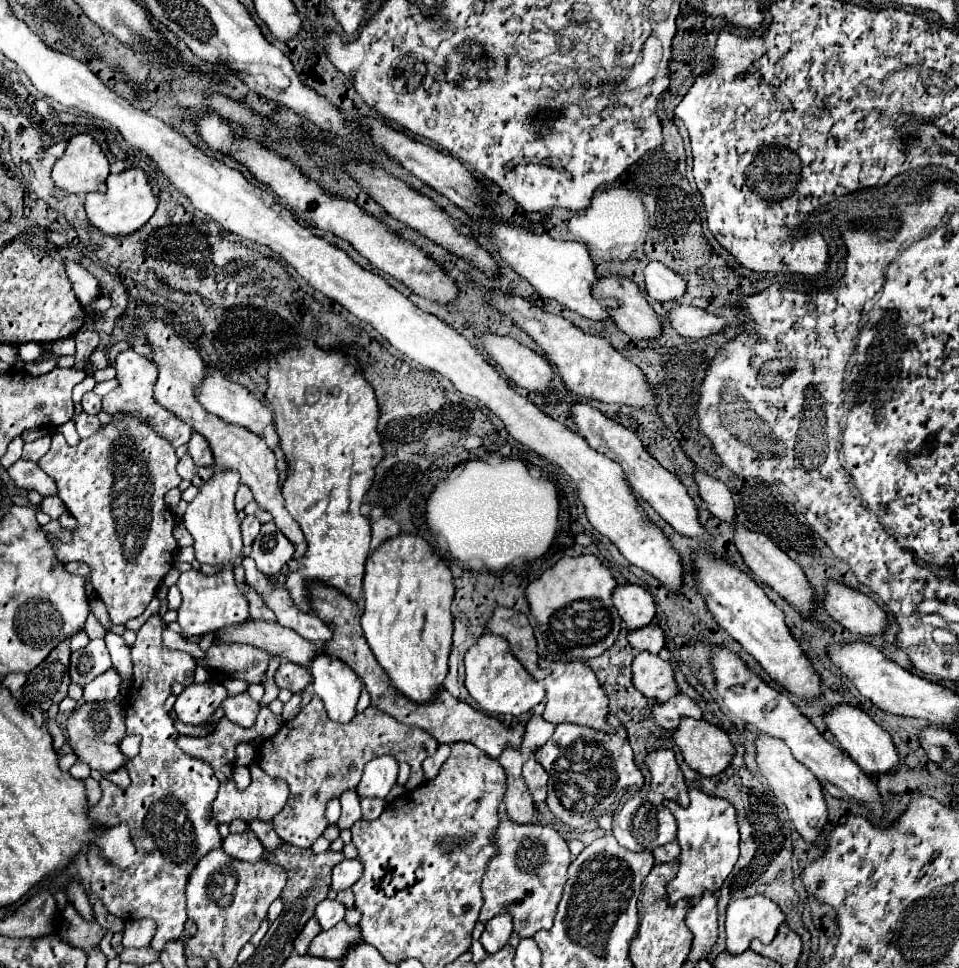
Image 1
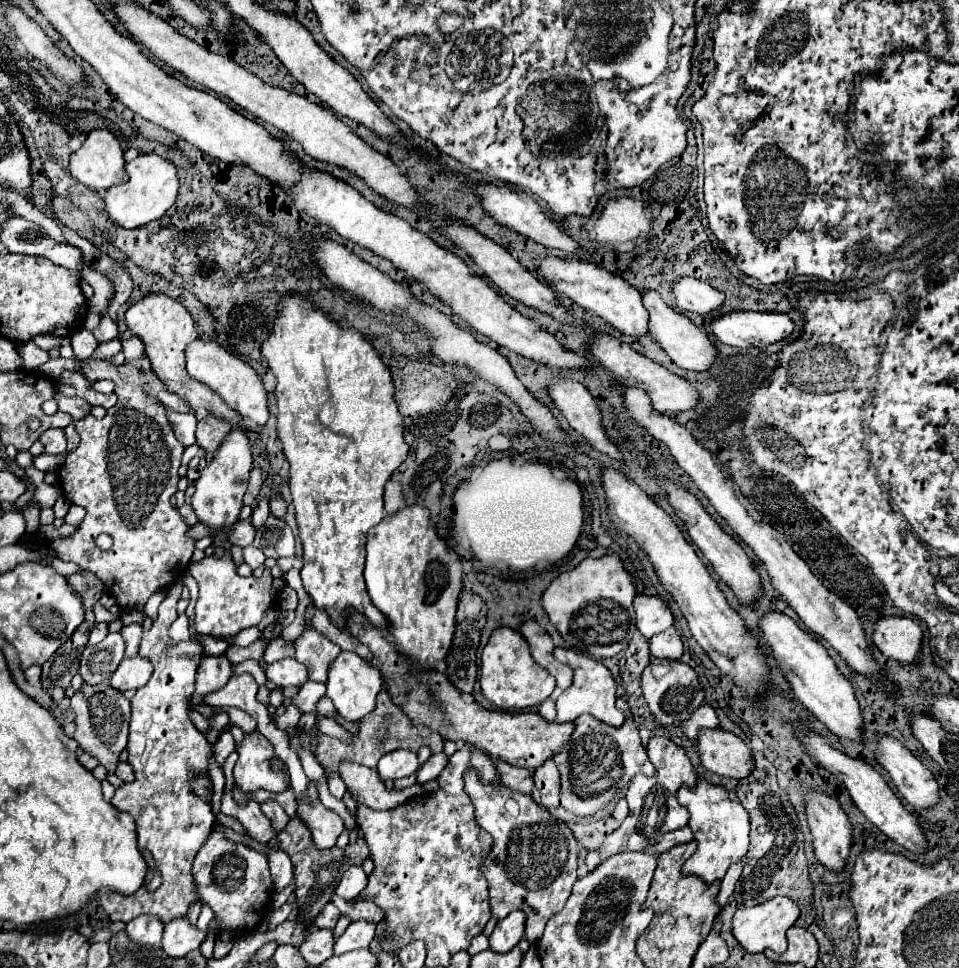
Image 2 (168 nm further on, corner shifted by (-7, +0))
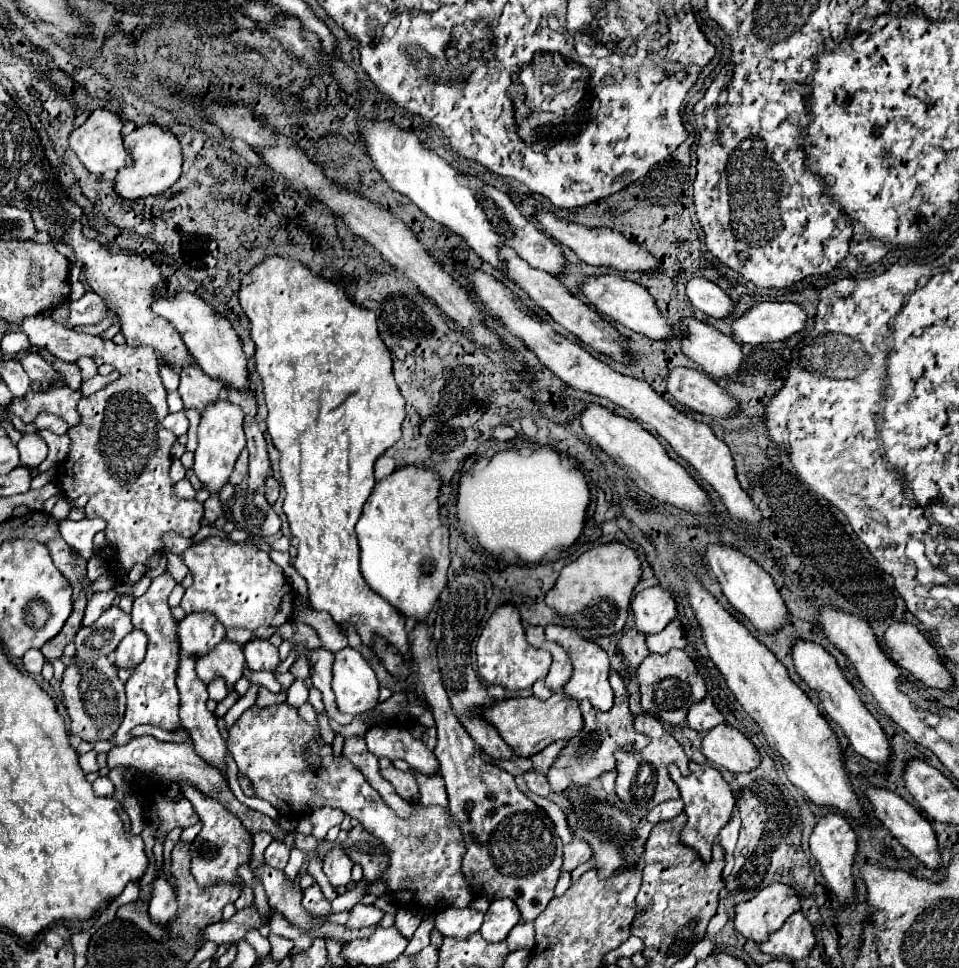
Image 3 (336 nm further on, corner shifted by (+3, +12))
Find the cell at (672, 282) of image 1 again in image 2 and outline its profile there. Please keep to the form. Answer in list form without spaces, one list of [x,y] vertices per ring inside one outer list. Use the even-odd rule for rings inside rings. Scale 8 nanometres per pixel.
[[[680,276],[672,284],[672,294],[674,294],[676,306],[680,310],[690,310],[696,314],[708,314],[724,302],[722,292],[718,292],[710,284],[690,278],[690,276]]]

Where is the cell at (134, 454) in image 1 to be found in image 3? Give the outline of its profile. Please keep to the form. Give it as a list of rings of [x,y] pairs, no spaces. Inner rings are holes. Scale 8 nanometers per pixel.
[[[36,315],[26,318],[21,323],[20,328],[22,328],[22,332],[28,336],[30,344],[34,344],[34,346],[38,346],[38,348],[42,348],[42,350],[48,350],[50,354],[54,354],[56,358],[60,358],[60,360],[64,360],[64,362],[76,362],[80,356],[100,356],[100,358],[104,360],[104,364],[112,364],[112,366],[120,372],[120,378],[118,378],[116,382],[112,382],[108,388],[104,388],[102,392],[96,392],[96,394],[90,396],[90,398],[82,398],[82,400],[80,400],[78,412],[80,412],[80,416],[82,416],[82,422],[80,422],[78,426],[74,426],[74,428],[68,430],[68,436],[72,438],[72,448],[70,448],[70,454],[68,454],[66,462],[58,466],[58,470],[60,470],[60,472],[58,472],[58,480],[60,480],[62,490],[64,490],[64,494],[68,496],[68,500],[74,500],[74,498],[86,494],[86,496],[88,496],[88,504],[86,504],[86,508],[84,508],[84,510],[86,510],[86,518],[96,518],[96,516],[98,516],[98,518],[104,518],[104,520],[108,522],[108,528],[106,528],[108,546],[112,548],[112,554],[114,554],[114,558],[120,562],[120,566],[126,568],[126,570],[130,570],[134,564],[146,564],[148,556],[154,554],[154,552],[158,552],[158,550],[162,548],[162,534],[166,534],[166,532],[176,532],[176,534],[186,536],[186,538],[194,536],[194,534],[200,530],[200,518],[202,518],[202,514],[204,514],[204,504],[200,504],[200,502],[196,502],[196,500],[180,500],[180,498],[176,498],[176,496],[172,494],[174,482],[172,482],[172,478],[170,478],[170,464],[172,464],[170,448],[172,448],[172,444],[176,442],[176,438],[172,436],[172,432],[168,432],[168,430],[162,426],[162,420],[164,420],[166,414],[168,414],[168,404],[166,404],[166,390],[164,390],[162,380],[160,380],[160,374],[158,374],[156,352],[154,352],[152,348],[148,348],[148,346],[128,346],[128,344],[116,346],[112,340],[104,340],[104,338],[100,338],[100,336],[78,334],[76,330],[70,330],[70,328],[60,326],[60,324],[52,320],[51,316]]]

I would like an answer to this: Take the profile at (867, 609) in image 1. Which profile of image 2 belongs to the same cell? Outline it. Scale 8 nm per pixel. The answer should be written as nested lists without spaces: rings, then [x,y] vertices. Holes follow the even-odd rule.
[[[880,616],[874,622],[872,640],[874,640],[874,646],[884,656],[908,664],[908,662],[916,662],[918,658],[922,628],[912,618]]]

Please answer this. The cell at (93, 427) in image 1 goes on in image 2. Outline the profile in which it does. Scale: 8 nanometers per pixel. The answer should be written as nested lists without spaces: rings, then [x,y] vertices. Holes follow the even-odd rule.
[[[56,392],[56,402],[58,402],[58,408],[62,410],[62,412],[68,412],[74,420],[82,420],[84,416],[88,416],[90,414],[90,404],[86,402],[86,400],[82,400],[82,398],[64,398],[64,396],[60,396],[58,392]]]

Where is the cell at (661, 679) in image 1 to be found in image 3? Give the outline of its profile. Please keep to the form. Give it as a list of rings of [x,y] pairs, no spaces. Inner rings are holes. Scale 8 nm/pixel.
[[[672,650],[664,656],[650,654],[638,668],[638,682],[642,692],[642,706],[646,712],[652,712],[656,718],[680,724],[686,720],[686,712],[694,702],[704,700],[706,696],[706,684],[704,678],[698,674],[696,664],[690,660],[690,656],[684,650]]]

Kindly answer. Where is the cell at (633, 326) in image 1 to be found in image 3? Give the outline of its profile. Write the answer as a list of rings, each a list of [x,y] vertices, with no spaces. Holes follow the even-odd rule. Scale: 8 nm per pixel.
[[[688,318],[682,338],[682,352],[692,358],[714,380],[726,380],[740,372],[744,362],[742,346],[710,324]]]

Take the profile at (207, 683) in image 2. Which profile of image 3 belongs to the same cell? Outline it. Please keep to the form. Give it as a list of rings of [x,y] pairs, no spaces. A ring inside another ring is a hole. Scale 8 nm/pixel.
[[[192,612],[178,622],[178,636],[180,648],[196,658],[210,652],[224,638],[224,626],[212,612]]]

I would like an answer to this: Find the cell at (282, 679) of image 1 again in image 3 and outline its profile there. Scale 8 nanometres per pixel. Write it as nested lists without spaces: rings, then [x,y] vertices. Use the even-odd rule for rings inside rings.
[[[252,638],[246,642],[244,656],[250,670],[276,670],[280,664],[278,648],[262,638]]]

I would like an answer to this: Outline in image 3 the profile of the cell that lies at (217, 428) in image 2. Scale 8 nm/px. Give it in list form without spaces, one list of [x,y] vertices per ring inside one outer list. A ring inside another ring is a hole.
[[[188,364],[180,372],[178,392],[184,400],[184,408],[196,408],[202,412],[212,400],[218,400],[222,386],[222,380],[214,380],[204,374],[198,364]]]

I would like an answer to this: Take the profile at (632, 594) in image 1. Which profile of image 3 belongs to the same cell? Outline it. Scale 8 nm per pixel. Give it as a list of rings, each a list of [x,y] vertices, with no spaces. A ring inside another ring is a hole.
[[[662,586],[646,588],[632,600],[632,612],[636,616],[636,626],[644,634],[656,634],[664,630],[678,614],[676,600],[670,590]]]

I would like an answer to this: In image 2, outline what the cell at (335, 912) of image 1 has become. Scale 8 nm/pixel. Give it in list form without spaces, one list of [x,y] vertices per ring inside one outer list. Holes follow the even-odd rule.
[[[330,902],[330,904],[326,904],[326,908],[318,914],[318,918],[314,920],[314,926],[316,926],[316,928],[328,928],[328,930],[334,930],[338,918],[340,918],[340,910]]]

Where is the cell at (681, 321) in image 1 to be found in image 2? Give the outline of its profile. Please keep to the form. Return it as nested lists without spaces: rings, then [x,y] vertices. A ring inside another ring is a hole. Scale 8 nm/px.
[[[728,312],[712,318],[708,328],[716,340],[738,348],[748,348],[768,346],[790,336],[794,324],[786,314]]]

